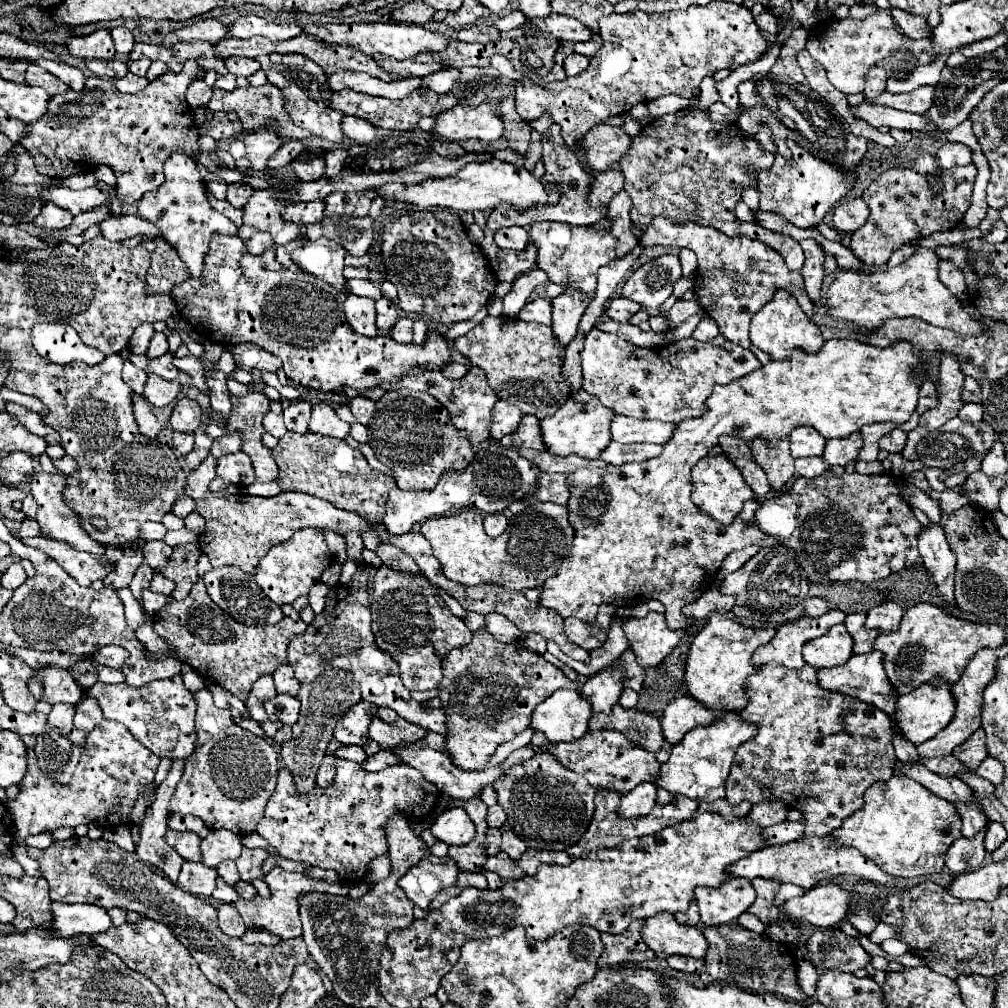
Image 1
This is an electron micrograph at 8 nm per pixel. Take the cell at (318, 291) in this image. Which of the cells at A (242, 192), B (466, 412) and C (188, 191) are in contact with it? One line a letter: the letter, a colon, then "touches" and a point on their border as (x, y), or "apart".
A: apart
B: touches (411, 373)
C: touches (208, 249)

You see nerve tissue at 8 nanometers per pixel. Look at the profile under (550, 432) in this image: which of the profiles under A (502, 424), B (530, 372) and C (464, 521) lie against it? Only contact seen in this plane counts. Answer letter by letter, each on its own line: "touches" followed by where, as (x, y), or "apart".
A: apart
B: touches (557, 409)
C: apart

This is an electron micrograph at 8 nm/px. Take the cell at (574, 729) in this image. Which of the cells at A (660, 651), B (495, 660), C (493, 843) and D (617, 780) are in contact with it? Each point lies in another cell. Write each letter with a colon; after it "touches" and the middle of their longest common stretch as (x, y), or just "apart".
A: apart
B: touches (547, 698)
C: apart
D: touches (570, 741)

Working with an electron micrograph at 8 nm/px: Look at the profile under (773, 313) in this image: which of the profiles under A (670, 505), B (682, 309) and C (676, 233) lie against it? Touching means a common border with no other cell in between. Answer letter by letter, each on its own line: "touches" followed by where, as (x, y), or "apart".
A: touches (802, 350)
B: apart
C: touches (769, 301)

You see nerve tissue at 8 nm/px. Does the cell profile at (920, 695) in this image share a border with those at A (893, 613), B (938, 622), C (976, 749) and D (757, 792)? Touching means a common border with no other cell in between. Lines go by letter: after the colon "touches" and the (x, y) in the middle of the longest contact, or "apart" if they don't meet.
A: apart
B: touches (926, 683)
C: apart
D: touches (892, 723)

